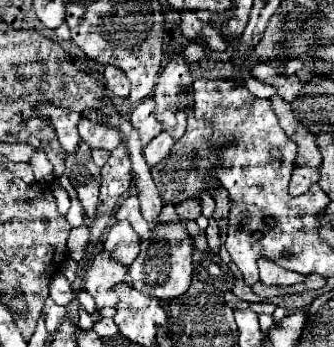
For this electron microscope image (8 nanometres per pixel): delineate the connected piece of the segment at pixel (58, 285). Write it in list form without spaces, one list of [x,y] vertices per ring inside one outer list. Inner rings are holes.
[[[57,273],[53,275],[51,279],[51,285],[49,285],[49,297],[57,303],[57,305],[71,305],[73,303],[73,291],[71,291],[71,285],[69,281],[65,279],[63,273]]]

